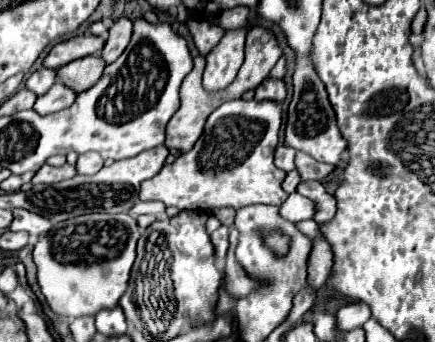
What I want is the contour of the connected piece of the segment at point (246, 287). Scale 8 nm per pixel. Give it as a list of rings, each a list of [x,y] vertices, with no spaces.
[[[235,227],[230,228],[230,246],[227,251],[226,266],[224,269],[226,290],[238,299],[247,297],[252,290],[263,284],[259,280],[252,279],[236,259],[235,250],[238,245],[239,235],[239,231]]]

